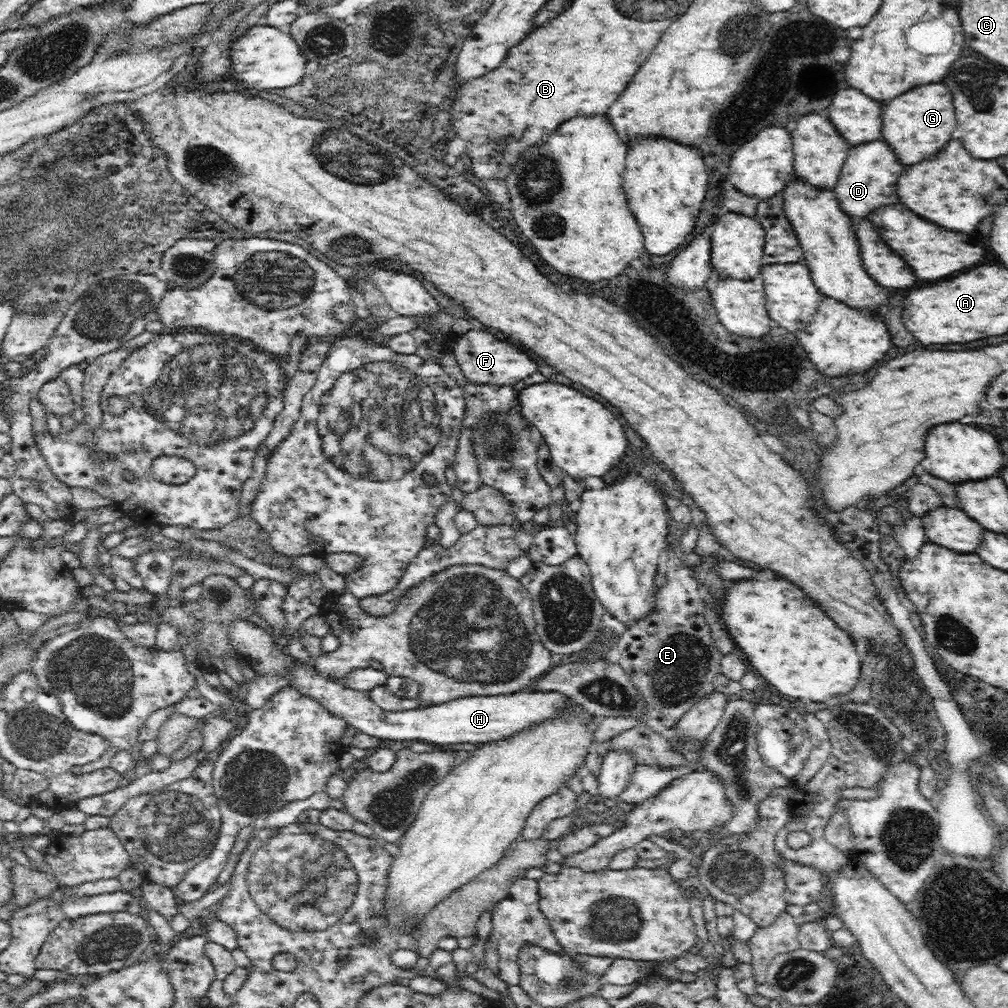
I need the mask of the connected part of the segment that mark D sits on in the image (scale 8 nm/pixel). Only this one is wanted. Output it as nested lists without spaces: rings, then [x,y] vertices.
[[[872,142],[858,148],[849,149],[846,160],[840,167],[836,184],[831,188],[835,200],[838,201],[838,208],[853,220],[862,220],[870,210],[882,206],[882,204],[894,204],[898,202],[898,176],[902,168],[894,160],[892,152],[886,148],[886,144]]]

